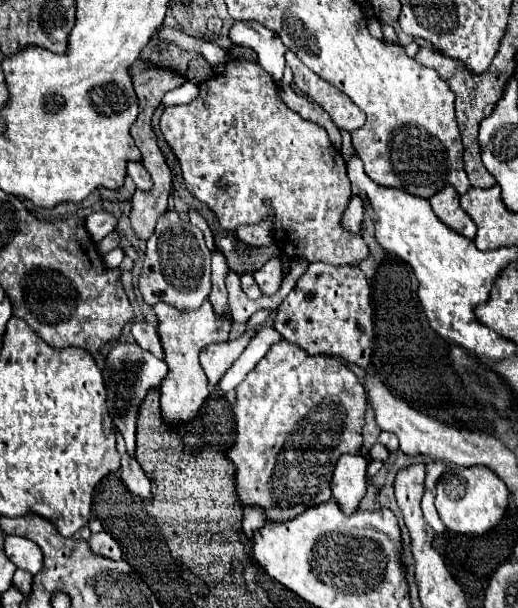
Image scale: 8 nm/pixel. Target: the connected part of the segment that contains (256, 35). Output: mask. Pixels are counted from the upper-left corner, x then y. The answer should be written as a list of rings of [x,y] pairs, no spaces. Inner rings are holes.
[[[236,21],[230,29],[230,39],[234,45],[256,51],[258,63],[266,69],[266,73],[274,77],[274,81],[282,79],[282,71],[286,65],[284,55],[288,49],[282,45],[276,33],[270,33],[270,29],[258,25],[256,21]]]

